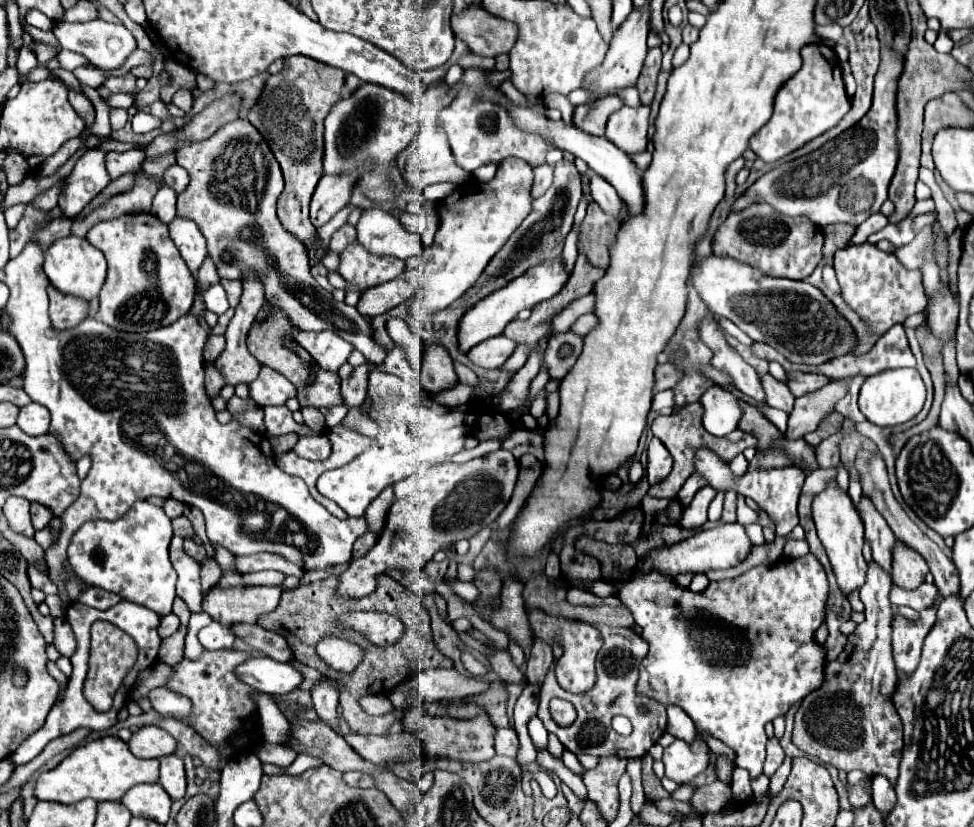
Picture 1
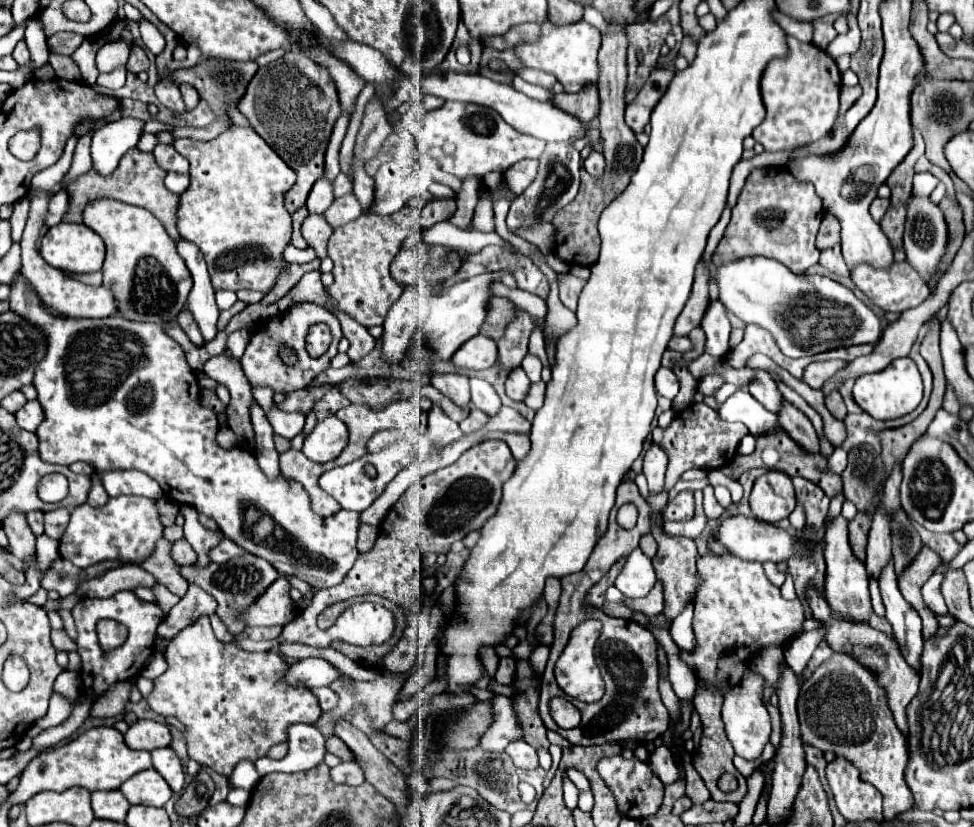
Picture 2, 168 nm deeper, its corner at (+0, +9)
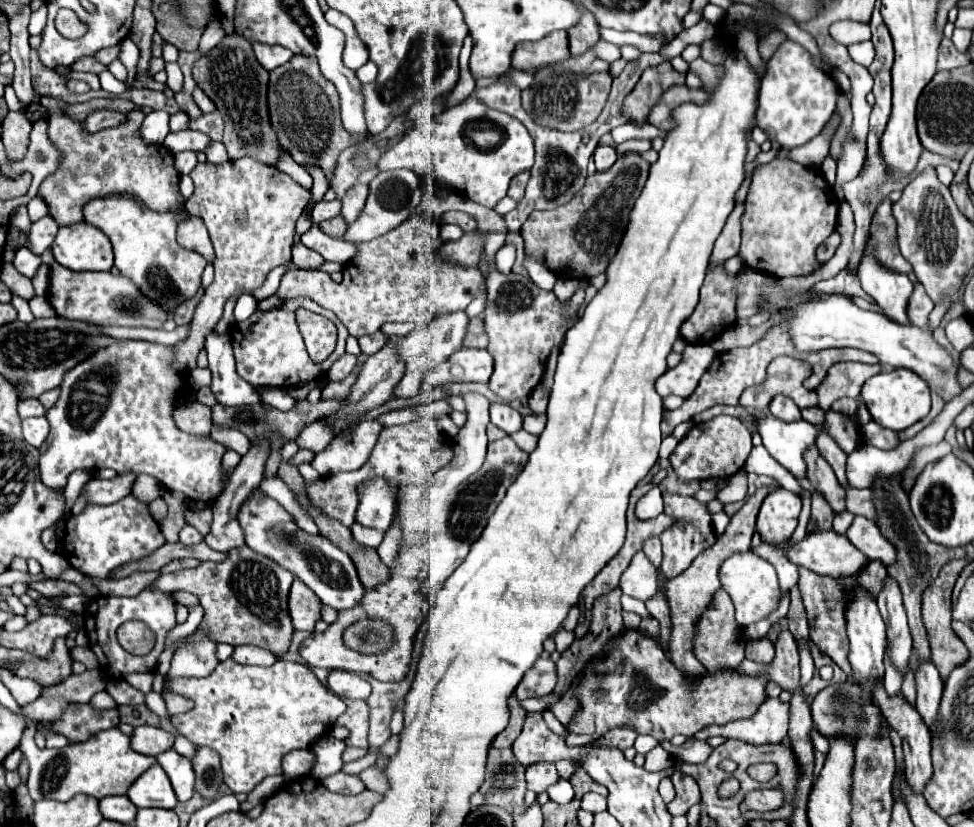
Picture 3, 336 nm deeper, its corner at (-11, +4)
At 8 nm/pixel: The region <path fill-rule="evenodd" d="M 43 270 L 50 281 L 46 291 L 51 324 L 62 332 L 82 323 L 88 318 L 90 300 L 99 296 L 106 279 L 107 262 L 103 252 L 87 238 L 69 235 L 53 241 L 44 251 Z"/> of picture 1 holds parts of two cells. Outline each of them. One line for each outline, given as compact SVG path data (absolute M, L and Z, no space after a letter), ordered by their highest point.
M69 235L53 241L44 251L43 270L50 284L62 293L90 301L100 294L107 275L107 262L103 252L87 238Z
M52 284L46 287L48 302L48 315L55 329L63 331L82 323L88 318L89 302L85 299L62 293Z

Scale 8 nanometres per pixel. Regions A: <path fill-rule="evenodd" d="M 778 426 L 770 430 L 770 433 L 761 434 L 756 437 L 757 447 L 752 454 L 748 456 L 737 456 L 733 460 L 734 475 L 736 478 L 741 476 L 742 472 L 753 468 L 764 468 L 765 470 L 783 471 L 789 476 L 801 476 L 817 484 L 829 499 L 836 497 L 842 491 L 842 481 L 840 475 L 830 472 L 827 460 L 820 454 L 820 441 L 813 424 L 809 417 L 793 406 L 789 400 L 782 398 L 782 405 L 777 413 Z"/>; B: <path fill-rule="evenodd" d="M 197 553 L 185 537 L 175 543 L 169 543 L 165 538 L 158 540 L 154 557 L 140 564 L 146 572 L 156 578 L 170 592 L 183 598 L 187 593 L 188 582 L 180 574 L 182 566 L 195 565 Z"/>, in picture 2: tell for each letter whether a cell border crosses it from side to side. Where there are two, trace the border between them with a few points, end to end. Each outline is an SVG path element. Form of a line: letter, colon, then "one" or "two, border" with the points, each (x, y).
A: two, border (778, 425), (805, 450), (819, 453)
B: two, border (172, 543), (170, 555), (181, 567)

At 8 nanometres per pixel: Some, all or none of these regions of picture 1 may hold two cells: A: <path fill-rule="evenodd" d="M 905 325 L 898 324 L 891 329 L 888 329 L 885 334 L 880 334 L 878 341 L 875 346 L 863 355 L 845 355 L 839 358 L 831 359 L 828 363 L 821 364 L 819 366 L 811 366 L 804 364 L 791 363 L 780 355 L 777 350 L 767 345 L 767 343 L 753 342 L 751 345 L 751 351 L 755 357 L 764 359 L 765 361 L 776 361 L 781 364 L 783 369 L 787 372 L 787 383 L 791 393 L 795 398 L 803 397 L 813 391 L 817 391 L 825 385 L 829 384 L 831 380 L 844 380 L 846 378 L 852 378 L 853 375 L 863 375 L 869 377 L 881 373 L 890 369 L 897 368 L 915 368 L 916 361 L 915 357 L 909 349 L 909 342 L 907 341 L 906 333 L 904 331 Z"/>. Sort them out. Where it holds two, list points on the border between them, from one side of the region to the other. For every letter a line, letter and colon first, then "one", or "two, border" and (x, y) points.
A: two, border (787, 374), (790, 371), (798, 370), (826, 374), (832, 379)

